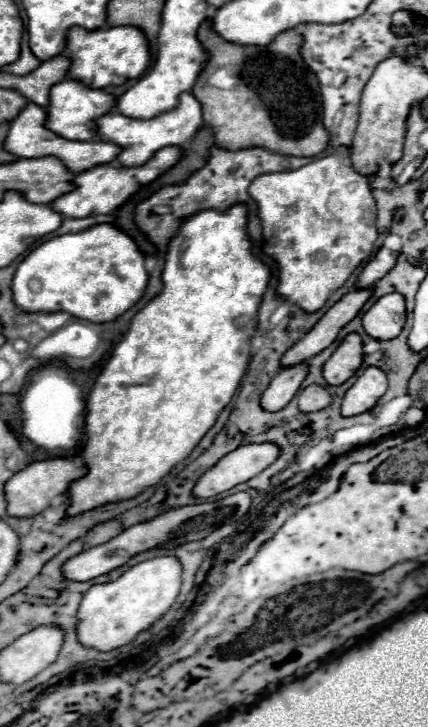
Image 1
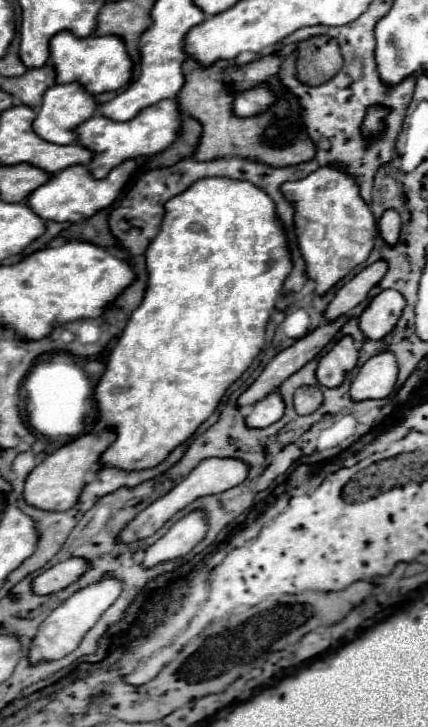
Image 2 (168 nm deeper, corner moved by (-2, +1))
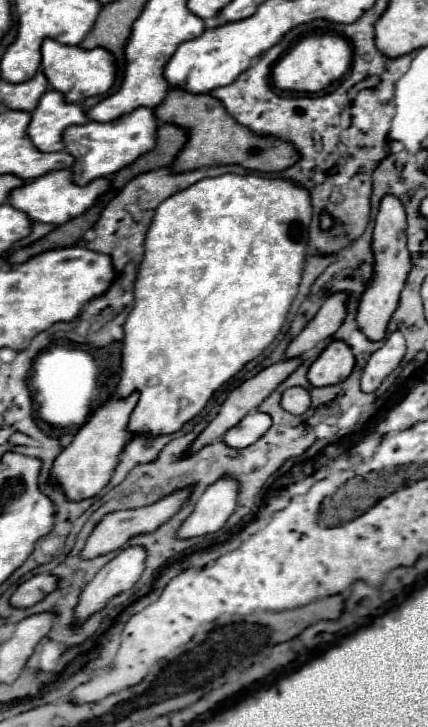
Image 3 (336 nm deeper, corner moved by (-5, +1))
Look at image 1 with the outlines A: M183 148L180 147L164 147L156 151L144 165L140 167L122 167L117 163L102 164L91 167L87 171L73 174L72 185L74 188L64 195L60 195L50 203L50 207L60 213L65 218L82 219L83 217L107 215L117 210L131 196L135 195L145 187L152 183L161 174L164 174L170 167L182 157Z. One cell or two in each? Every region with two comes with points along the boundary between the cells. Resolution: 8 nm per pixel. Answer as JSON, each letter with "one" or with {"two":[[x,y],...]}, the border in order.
{"A":"one"}

